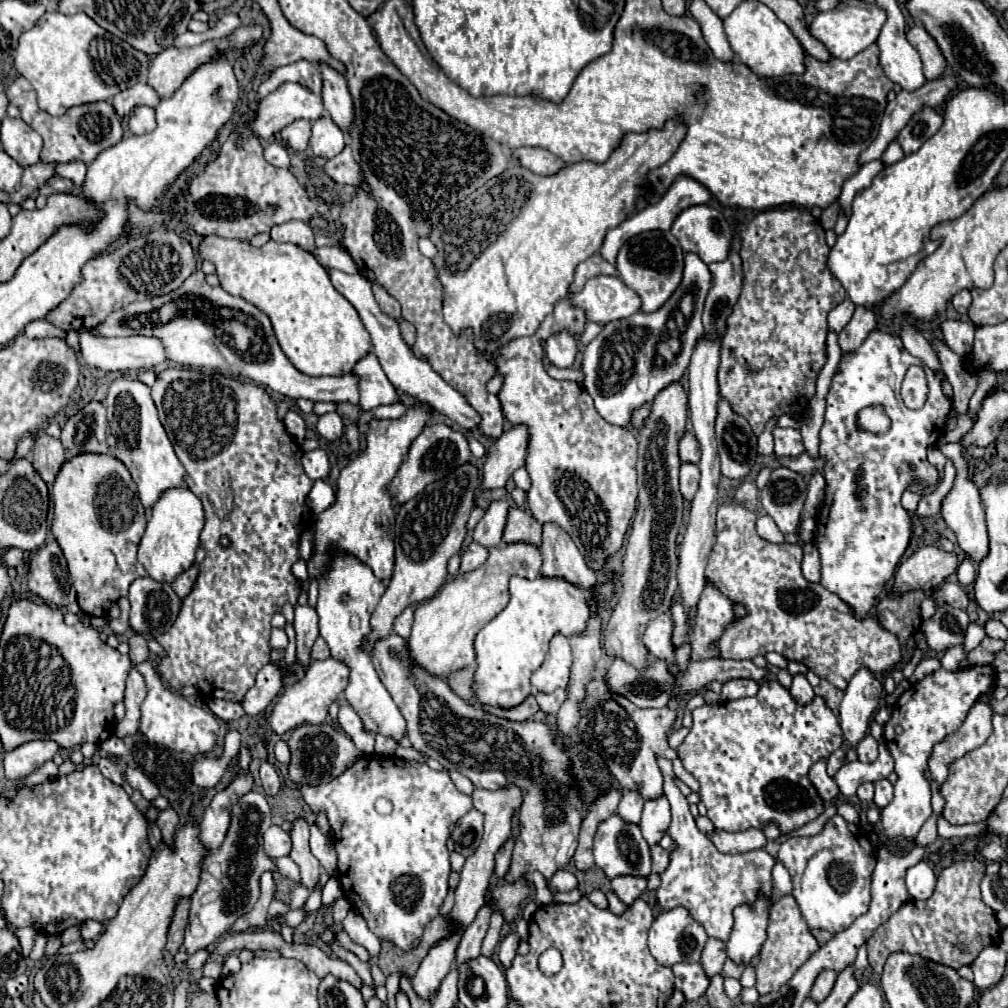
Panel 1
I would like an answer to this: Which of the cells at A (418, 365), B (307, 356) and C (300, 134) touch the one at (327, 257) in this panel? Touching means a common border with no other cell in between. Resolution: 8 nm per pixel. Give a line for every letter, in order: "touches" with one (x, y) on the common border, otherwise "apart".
A: touches (342, 270)
B: touches (318, 261)
C: apart

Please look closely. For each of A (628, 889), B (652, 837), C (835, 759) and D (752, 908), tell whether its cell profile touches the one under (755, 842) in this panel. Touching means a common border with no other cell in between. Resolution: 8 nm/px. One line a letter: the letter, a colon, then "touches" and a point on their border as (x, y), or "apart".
A: apart
B: apart
C: apart
D: apart

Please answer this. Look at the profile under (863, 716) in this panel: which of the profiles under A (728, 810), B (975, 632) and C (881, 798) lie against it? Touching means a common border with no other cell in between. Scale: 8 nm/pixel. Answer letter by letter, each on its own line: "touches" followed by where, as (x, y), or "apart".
A: touches (840, 727)
B: apart
C: apart

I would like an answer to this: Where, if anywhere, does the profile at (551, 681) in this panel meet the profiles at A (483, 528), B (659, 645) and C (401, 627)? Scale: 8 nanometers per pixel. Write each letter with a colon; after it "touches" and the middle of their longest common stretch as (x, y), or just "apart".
A: apart
B: apart
C: apart

